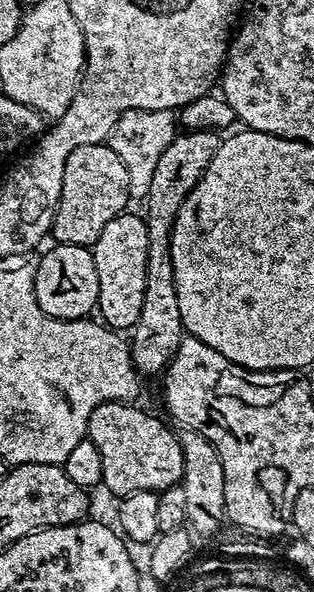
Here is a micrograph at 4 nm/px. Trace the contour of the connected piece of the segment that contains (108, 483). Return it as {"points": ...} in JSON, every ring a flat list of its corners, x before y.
{"points":[[106,401,89,415,87,437,101,454,102,488,108,489,115,499,135,492,160,494,183,480,183,456,176,430,162,416,154,417,137,406,125,401]]}

